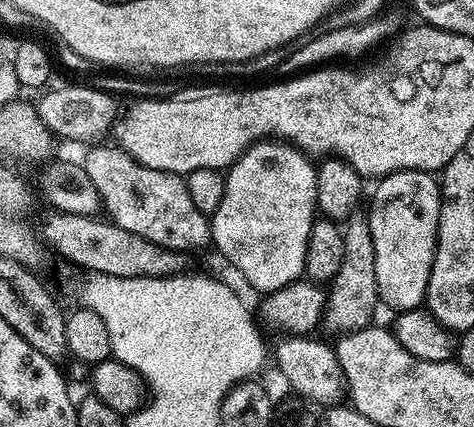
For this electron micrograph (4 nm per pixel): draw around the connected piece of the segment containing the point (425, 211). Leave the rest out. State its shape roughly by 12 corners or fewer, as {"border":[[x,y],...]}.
{"border":[[428,172],[381,177],[368,219],[378,299],[423,307],[442,194]]}

